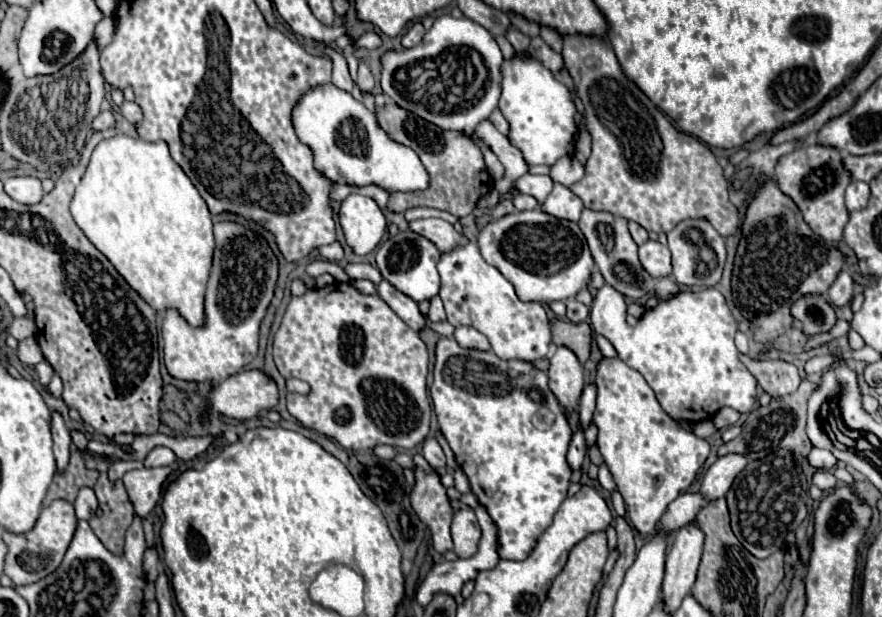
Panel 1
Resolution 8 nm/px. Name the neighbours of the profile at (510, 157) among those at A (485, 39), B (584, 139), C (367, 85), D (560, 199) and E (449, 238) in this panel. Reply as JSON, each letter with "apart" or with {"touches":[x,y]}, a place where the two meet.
{"A":{"touches":[478,125]},"B":"apart","C":"apart","D":"apart","E":"apart"}

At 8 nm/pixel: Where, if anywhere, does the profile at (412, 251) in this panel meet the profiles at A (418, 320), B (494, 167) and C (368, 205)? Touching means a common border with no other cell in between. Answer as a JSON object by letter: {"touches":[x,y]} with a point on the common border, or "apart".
{"A":{"touches":[400,290]},"B":"apart","C":{"touches":[380,243]}}

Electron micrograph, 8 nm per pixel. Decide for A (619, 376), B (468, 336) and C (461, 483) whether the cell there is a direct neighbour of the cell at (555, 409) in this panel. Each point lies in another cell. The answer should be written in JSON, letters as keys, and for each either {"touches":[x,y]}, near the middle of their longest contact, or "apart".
{"A":"apart","B":{"touches":[468,347]},"C":{"touches":[465,474]}}

